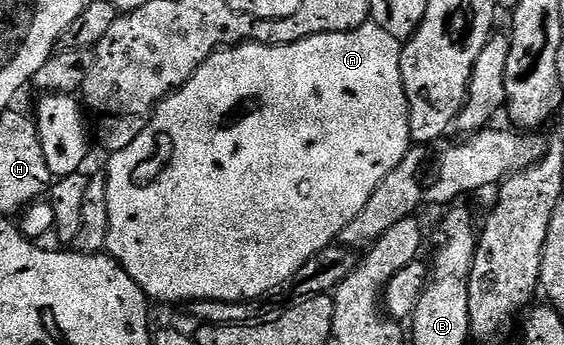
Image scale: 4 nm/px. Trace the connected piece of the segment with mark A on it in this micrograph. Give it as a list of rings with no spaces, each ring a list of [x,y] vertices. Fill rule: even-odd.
[[[367,23],[347,33],[312,35],[308,39],[300,39],[296,43],[288,43],[287,45],[243,43],[219,49],[195,71],[192,79],[188,79],[188,83],[184,83],[182,88],[176,90],[175,93],[169,93],[163,101],[154,106],[154,112],[151,113],[149,121],[146,122],[144,131],[140,135],[136,135],[136,139],[132,139],[132,143],[128,143],[128,147],[124,147],[124,151],[109,154],[108,160],[110,162],[107,163],[106,170],[104,170],[106,190],[108,191],[108,239],[106,240],[105,252],[122,266],[124,272],[145,291],[151,302],[228,301],[233,303],[248,301],[254,303],[259,300],[257,297],[262,297],[265,293],[280,288],[281,285],[283,288],[292,279],[292,275],[296,275],[296,271],[300,271],[300,267],[304,267],[304,263],[308,263],[308,259],[312,259],[312,255],[316,255],[328,248],[329,245],[335,244],[340,231],[344,231],[344,227],[348,227],[348,223],[352,223],[356,219],[356,215],[360,215],[360,211],[364,211],[364,203],[368,203],[368,199],[372,199],[372,191],[376,191],[376,187],[380,187],[384,175],[388,175],[388,171],[392,171],[392,167],[396,167],[396,163],[400,163],[400,159],[404,159],[404,155],[412,147],[410,128],[408,127],[410,108],[408,107],[408,99],[404,95],[402,76],[400,75],[401,58],[402,45],[400,42],[392,35],[388,35],[388,31],[384,31],[373,23]]]

